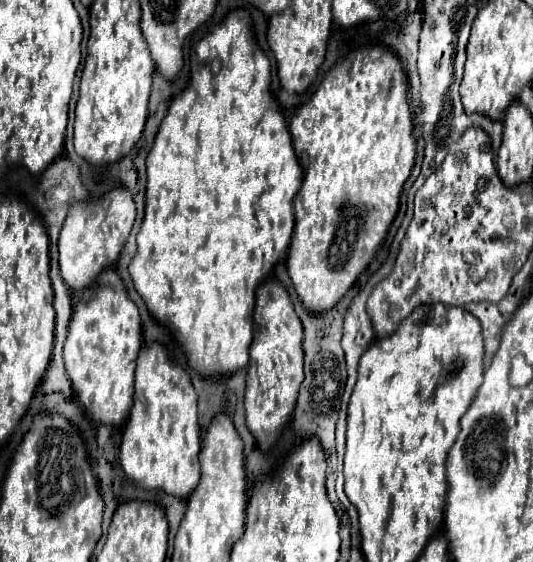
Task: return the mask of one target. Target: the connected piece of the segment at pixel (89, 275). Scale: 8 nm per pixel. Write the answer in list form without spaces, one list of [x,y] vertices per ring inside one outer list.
[[[126,188],[110,190],[98,202],[78,202],[70,208],[60,232],[60,274],[74,294],[92,286],[100,272],[112,268],[130,236],[136,218],[132,194]]]

